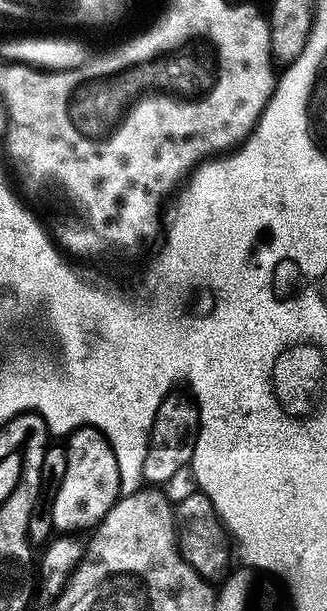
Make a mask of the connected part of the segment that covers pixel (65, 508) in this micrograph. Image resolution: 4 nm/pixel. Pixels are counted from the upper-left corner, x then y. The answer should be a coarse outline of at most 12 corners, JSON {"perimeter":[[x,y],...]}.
{"perimeter":[[96,428],[66,437],[51,526],[77,534],[120,497],[117,454]]}

